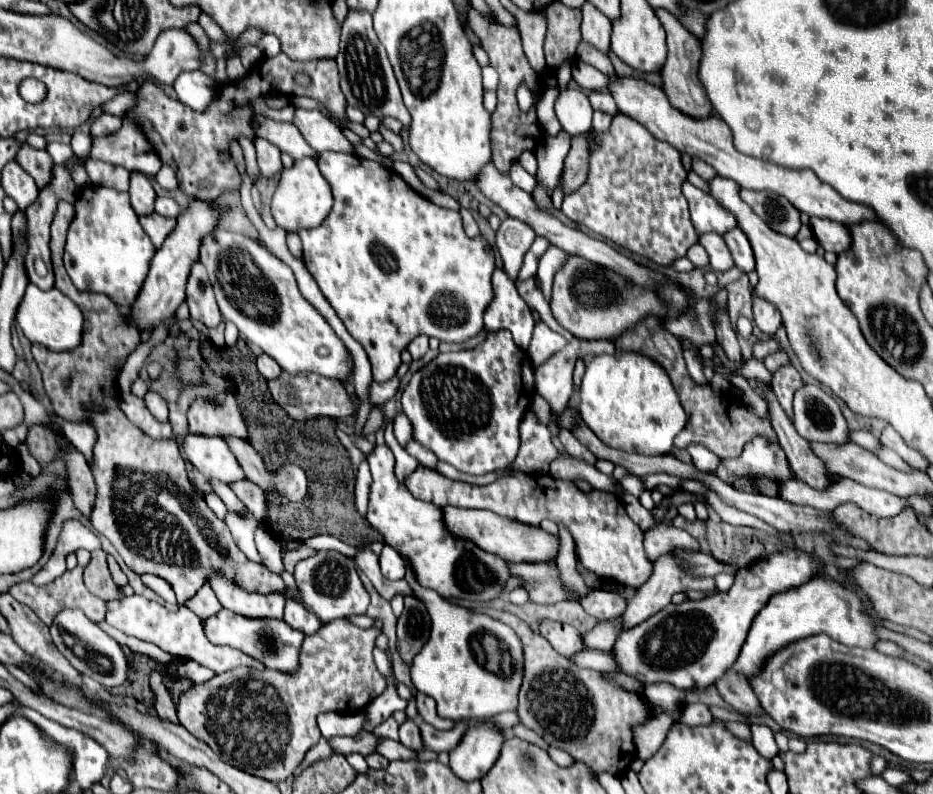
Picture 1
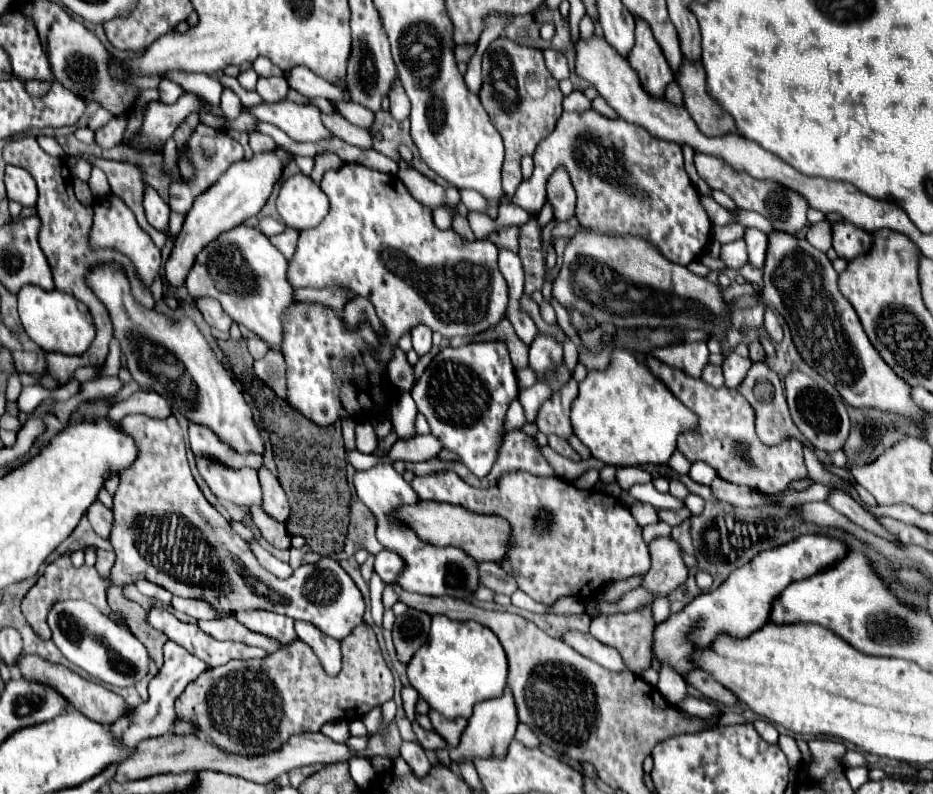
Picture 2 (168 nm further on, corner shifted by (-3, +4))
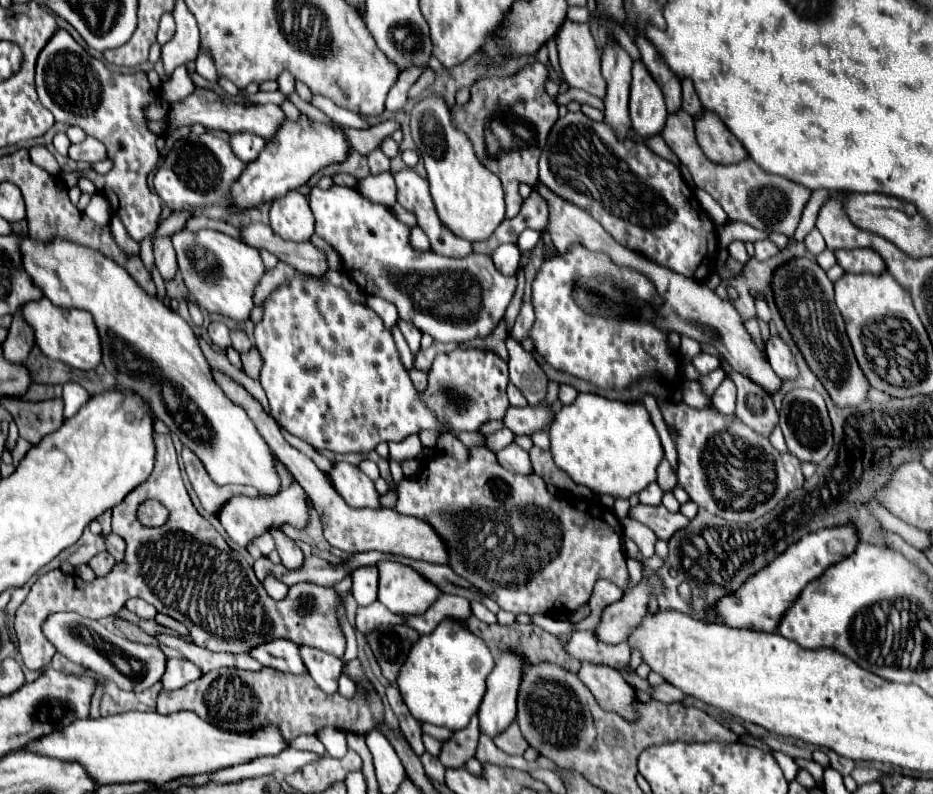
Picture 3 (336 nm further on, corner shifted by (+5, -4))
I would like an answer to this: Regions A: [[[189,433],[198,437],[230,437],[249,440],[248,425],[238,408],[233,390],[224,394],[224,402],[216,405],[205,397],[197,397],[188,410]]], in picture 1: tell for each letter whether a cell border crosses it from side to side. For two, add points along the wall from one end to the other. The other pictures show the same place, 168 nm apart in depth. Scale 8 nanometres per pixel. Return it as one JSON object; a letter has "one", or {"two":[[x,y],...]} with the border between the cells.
{"A":"one"}

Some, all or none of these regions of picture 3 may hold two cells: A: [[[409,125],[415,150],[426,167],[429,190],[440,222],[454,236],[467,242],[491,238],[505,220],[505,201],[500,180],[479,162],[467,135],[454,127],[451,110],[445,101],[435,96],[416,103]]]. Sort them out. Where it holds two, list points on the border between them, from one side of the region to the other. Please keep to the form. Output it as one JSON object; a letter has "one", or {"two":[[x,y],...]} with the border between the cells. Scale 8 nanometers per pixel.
{"A":"one"}

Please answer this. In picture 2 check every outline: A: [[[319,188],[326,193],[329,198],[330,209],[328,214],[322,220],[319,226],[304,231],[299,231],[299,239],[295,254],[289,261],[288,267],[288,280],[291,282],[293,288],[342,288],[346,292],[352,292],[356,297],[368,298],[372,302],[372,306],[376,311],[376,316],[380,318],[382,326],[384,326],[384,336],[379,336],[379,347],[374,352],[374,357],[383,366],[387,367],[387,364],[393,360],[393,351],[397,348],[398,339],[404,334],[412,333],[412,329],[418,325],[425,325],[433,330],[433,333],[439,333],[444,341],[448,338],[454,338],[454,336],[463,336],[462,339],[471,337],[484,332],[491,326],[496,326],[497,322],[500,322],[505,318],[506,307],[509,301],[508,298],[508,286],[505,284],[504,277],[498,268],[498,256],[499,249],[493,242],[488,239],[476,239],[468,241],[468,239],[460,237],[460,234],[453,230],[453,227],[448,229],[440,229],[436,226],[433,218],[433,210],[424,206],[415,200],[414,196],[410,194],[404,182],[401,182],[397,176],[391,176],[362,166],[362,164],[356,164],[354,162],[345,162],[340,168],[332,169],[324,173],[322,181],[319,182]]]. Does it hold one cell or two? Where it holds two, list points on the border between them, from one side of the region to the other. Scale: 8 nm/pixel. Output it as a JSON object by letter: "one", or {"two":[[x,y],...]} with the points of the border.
{"A":"one"}

